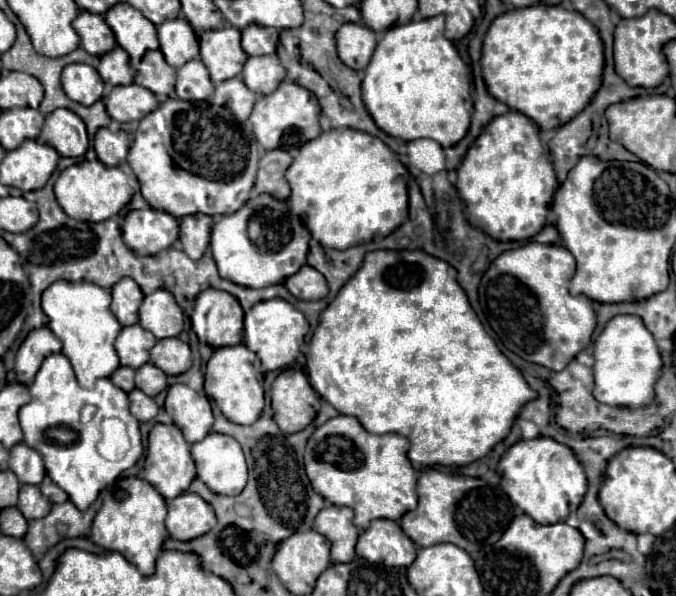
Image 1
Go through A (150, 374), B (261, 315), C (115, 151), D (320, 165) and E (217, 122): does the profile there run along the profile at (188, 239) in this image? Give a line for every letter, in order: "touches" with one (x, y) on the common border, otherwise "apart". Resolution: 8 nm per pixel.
A: apart
B: apart
C: apart
D: apart
E: touches (197, 213)

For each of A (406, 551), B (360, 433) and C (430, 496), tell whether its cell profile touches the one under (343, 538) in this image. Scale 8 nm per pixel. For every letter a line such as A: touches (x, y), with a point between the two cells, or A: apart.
A: touches (355, 544)
B: touches (352, 511)
C: apart

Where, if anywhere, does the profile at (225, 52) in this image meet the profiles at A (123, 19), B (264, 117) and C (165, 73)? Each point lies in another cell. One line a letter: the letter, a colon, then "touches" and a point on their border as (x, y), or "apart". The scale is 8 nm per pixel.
A: apart
B: apart
C: apart

